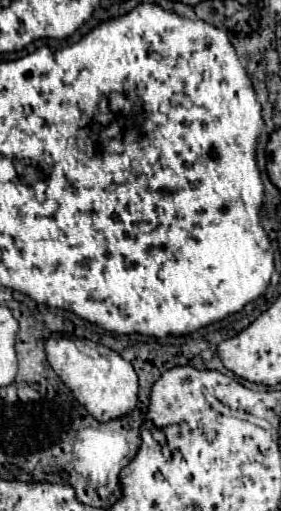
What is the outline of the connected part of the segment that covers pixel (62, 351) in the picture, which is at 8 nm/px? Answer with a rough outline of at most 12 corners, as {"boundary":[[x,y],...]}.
{"boundary":[[54,334],[52,370],[98,420],[130,414],[138,376],[118,352]]}

